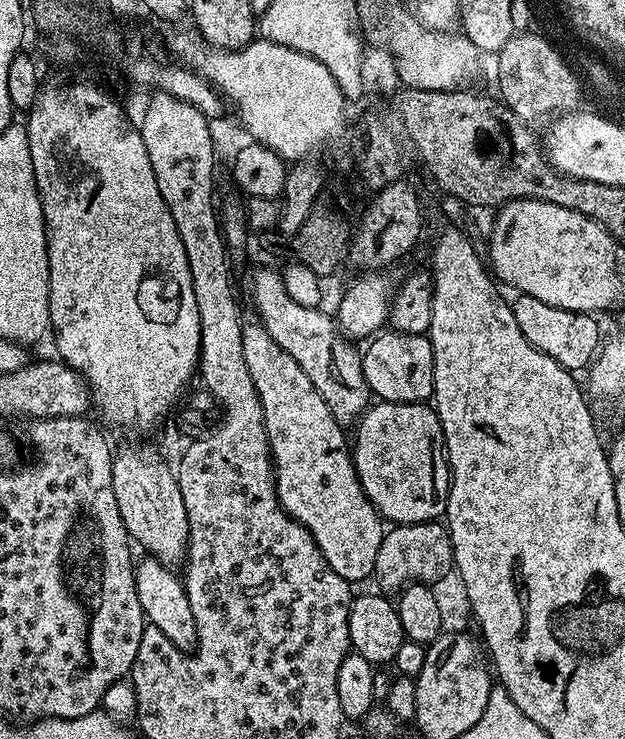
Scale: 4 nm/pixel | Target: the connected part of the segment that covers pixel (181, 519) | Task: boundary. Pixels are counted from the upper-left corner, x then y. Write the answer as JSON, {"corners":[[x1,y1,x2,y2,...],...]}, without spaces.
{"corners":[[128,444,125,448,116,448,112,458,112,481,114,498,118,502,118,514,126,526,129,537,145,548,151,559,169,566,180,566,185,563,188,554,188,535,190,522,186,518,186,502,182,490,176,481,173,465,168,465,148,444]]}

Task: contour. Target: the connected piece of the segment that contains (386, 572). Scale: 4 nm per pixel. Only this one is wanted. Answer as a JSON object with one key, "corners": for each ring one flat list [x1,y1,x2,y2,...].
{"corners":[[443,523,398,524,385,531,382,546,378,546,374,580,380,583,381,593,396,594,409,584,436,586,453,568,452,538]]}

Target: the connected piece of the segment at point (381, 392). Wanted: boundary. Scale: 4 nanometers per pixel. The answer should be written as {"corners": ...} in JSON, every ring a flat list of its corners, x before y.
{"corners":[[392,334,389,340,373,339,368,349,363,349,360,361,362,374,368,383,369,393,377,401,422,404,432,400,434,382,434,354,427,335,406,336]]}

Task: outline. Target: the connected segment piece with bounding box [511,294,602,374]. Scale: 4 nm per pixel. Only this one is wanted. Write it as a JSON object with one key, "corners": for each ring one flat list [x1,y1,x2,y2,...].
{"corners":[[520,294,511,301,512,313,518,321,518,326,522,329,522,334,526,334,526,342,542,354,550,354,554,362,558,362,569,372,576,374,587,369,598,355,598,349,602,344,600,336,600,324,595,315,587,312,571,312,562,310,558,306,546,306,546,302,538,302,538,298]]}

